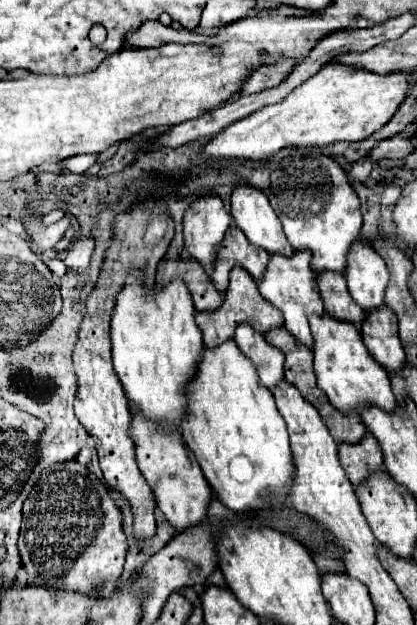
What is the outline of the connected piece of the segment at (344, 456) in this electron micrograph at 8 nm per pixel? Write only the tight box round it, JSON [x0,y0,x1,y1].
[338,433,384,487]

